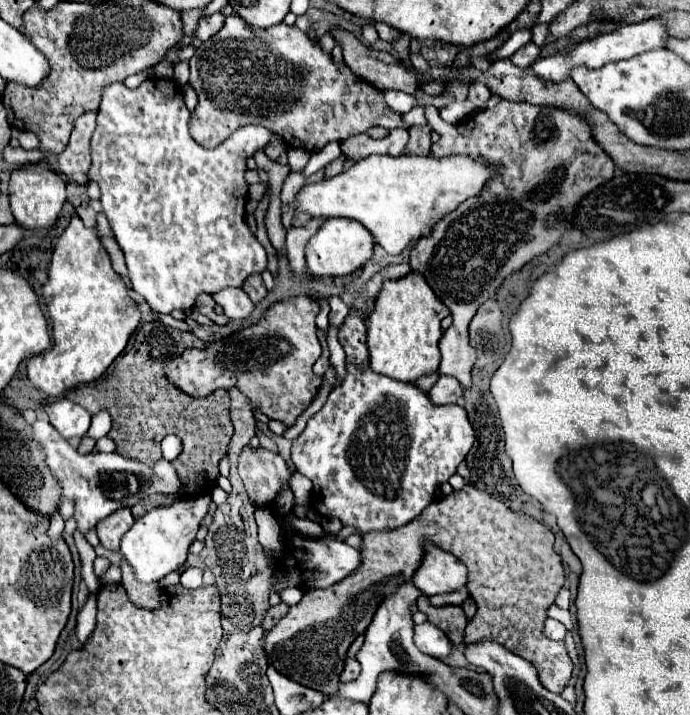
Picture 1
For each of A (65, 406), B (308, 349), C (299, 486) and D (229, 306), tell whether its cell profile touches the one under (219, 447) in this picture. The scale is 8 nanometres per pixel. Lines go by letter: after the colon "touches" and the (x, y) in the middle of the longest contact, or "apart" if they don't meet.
A: touches (79, 404)
B: touches (176, 386)
C: apart
D: apart

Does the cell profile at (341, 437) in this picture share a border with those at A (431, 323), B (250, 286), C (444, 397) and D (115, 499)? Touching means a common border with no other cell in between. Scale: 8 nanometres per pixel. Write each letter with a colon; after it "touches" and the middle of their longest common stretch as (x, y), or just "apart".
A: touches (387, 375)
B: apart
C: touches (440, 404)
D: apart

